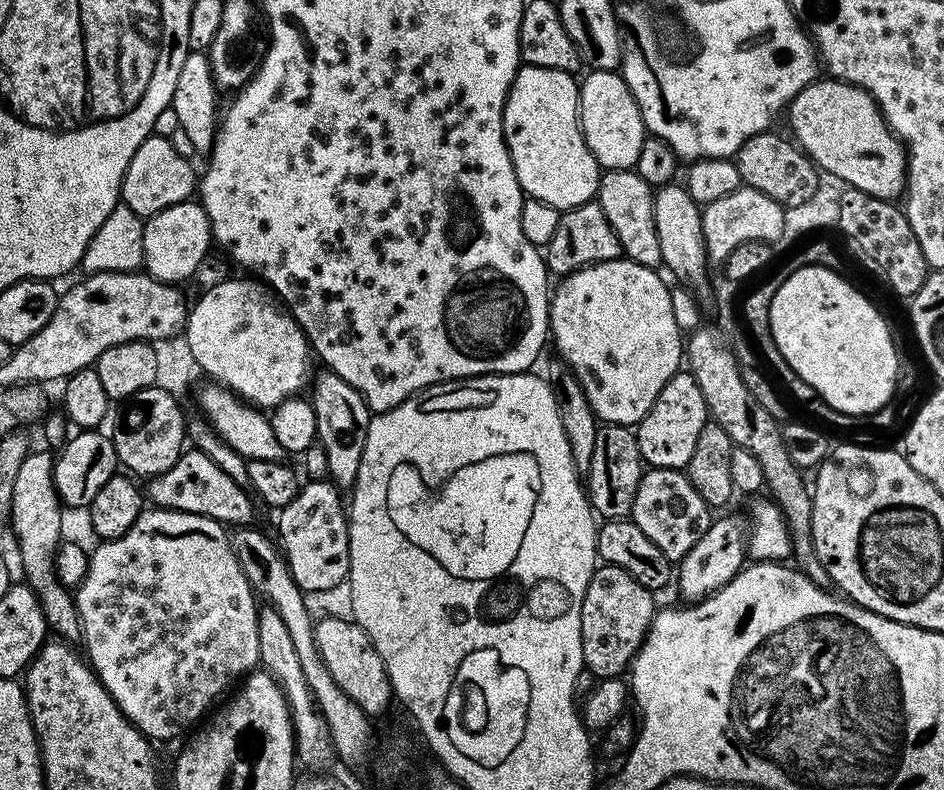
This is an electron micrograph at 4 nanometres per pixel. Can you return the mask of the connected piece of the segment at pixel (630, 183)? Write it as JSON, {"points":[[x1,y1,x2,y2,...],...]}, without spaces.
{"points":[[609,168,600,177,594,200,602,206,606,222,614,226,621,253,642,266,659,269,662,250,658,243,658,226,654,226,654,189,648,185,646,178,630,168]]}

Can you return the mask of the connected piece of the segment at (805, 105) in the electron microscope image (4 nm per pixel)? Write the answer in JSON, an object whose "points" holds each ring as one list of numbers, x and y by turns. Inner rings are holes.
{"points":[[817,78,792,99,786,109,787,116,795,143,812,159,821,173,829,172,841,180,841,185,874,194,874,198,896,202,903,197,908,182,908,153,905,145,888,129,876,99,863,88,857,84,848,84,845,80]]}

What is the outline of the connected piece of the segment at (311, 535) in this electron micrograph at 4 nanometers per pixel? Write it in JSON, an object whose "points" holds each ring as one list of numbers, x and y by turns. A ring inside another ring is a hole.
{"points":[[331,479,324,480,308,480,307,483,297,491,296,497,288,503,282,509,279,509,278,516,280,516,280,540,278,536,278,544,282,549,282,555,288,562,288,569,290,574,294,578,294,582,298,582,298,586,306,594,312,594,312,592,332,592,340,583,347,581,349,579,348,567,350,566,350,538,348,537,348,513,346,511,346,504,340,501,340,496,342,496,341,489,337,488,335,484,332,483]]}

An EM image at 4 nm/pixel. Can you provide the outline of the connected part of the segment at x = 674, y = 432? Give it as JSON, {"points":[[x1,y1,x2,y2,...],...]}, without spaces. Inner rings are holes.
{"points":[[691,371,676,372,662,386,662,394,654,398,654,406,644,415,634,431,640,456,645,465,654,468,687,469,690,457,694,455,694,446,698,442,698,433,702,426,710,422,706,398]]}

